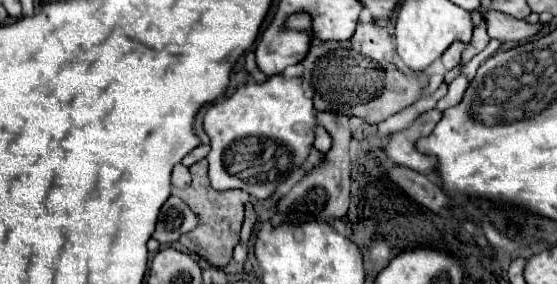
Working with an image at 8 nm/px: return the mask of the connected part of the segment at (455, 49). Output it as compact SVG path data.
M458 40L454 44L450 44L450 48L442 54L442 64L444 64L446 70L452 70L454 66L458 66L460 54L462 54L464 48L466 48L466 44L464 42L458 42Z

